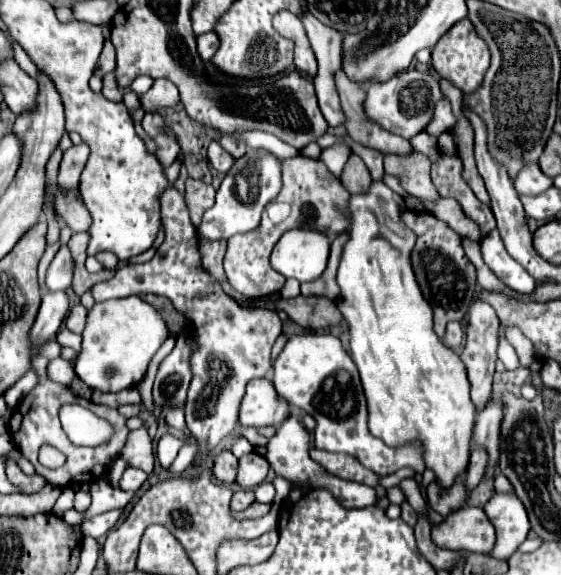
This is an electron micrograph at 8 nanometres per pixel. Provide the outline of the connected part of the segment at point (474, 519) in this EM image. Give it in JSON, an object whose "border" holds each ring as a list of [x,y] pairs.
{"border":[[[462,507],[432,529],[432,541],[442,549],[490,553],[496,545],[496,529],[480,507]]]}

